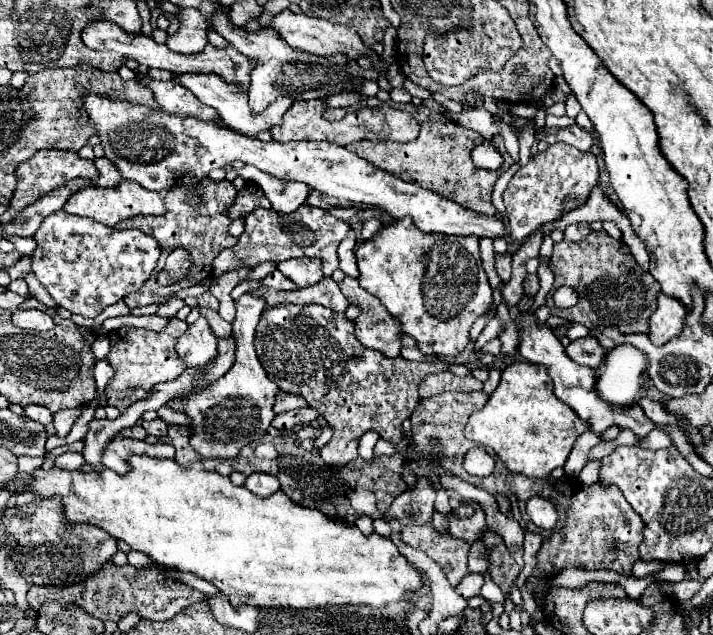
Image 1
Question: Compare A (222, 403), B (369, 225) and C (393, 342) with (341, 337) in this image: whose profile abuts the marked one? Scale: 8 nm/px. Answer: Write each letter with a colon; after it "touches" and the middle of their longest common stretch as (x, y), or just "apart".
A: touches (258, 356)
B: apart
C: touches (369, 347)

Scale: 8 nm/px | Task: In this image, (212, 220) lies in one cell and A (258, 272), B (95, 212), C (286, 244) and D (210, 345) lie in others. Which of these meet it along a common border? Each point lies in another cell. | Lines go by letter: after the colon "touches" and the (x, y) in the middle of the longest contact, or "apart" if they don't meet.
A: apart
B: touches (145, 214)
C: touches (220, 252)
D: apart

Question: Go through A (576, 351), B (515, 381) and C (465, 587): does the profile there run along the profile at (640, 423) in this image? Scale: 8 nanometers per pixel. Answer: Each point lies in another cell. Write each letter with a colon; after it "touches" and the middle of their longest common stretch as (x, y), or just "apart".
A: touches (577, 361)
B: touches (554, 392)
C: apart

